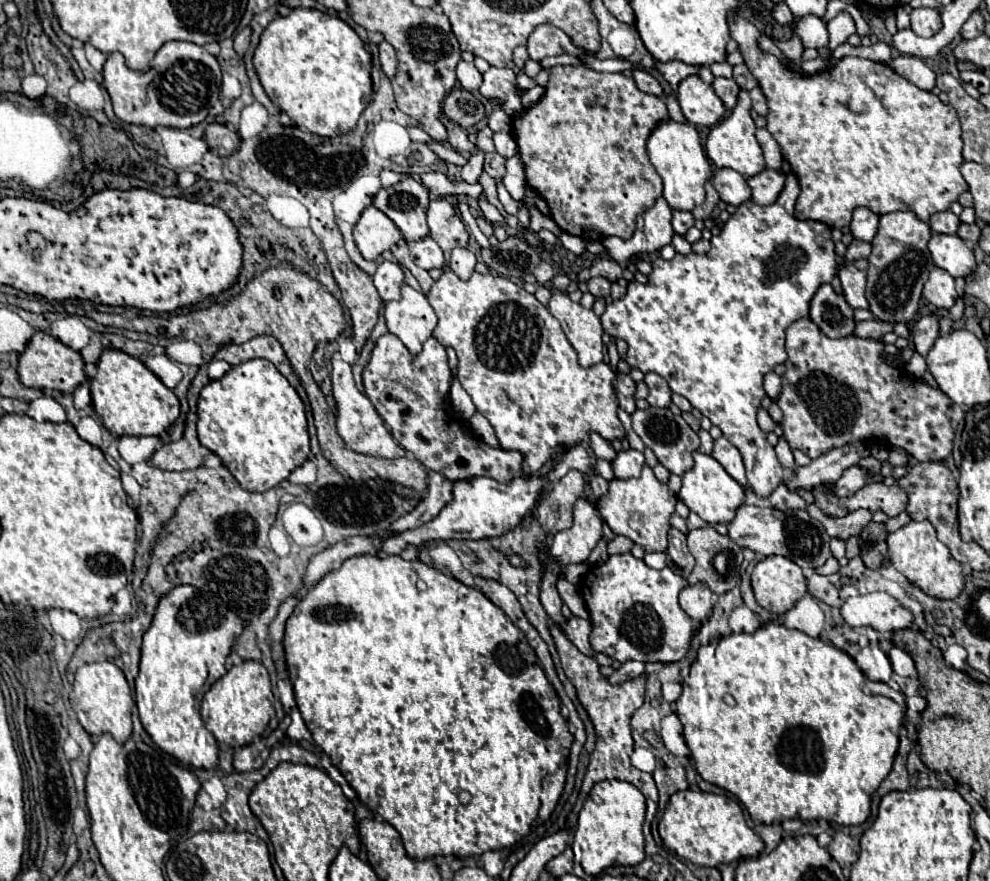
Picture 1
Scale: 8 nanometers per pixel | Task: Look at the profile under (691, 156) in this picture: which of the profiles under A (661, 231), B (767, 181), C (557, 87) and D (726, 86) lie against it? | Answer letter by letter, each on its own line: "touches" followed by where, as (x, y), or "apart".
A: touches (667, 202)
B: apart
C: touches (649, 156)
D: apart

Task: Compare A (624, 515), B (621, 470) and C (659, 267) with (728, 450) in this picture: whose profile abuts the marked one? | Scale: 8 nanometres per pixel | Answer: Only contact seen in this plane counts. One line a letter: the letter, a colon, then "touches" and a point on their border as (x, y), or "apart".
A: apart
B: apart
C: touches (741, 457)

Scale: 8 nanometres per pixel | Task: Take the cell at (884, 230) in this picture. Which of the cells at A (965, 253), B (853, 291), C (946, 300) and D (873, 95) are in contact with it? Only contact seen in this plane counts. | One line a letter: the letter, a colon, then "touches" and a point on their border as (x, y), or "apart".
A: touches (929, 252)
B: touches (865, 290)
C: touches (925, 282)
D: touches (905, 210)

